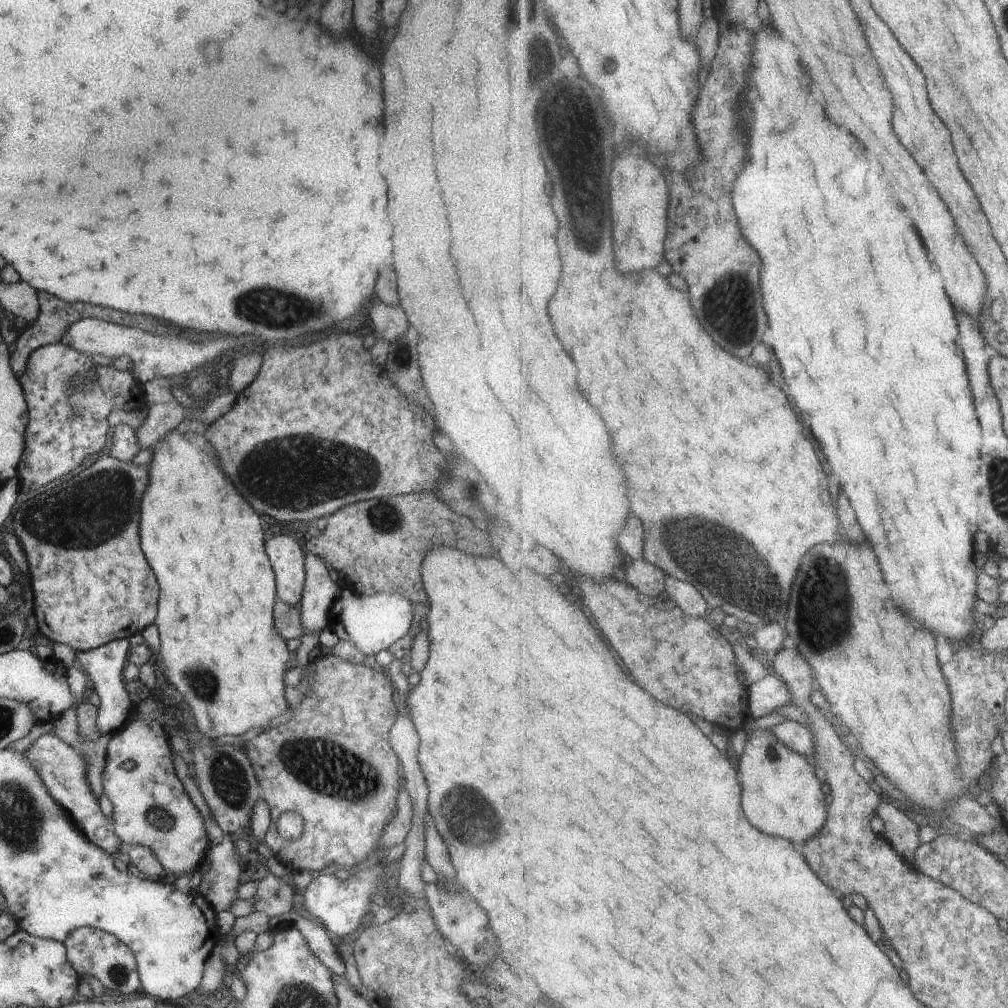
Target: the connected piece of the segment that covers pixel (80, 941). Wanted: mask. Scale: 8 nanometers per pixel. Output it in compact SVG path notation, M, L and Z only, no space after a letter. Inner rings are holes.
M84 926L72 930L63 942L66 947L68 962L79 976L90 975L97 978L104 988L120 994L134 994L140 988L138 982L138 964L132 950L120 942L116 936L98 928Z

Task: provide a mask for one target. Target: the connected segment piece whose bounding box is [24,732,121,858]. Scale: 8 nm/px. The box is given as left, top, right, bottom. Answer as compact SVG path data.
M54 732L42 735L34 740L24 752L24 756L28 758L32 768L38 772L40 780L48 789L48 794L53 796L61 807L64 807L80 832L83 832L92 844L96 844L114 858L120 850L121 840L114 832L113 817L106 818L104 816L98 801L92 794L86 774L85 757L78 754L70 744L58 738Z

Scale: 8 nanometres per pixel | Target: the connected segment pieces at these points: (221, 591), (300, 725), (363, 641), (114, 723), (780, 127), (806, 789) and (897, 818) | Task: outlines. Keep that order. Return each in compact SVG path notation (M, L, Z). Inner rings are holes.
M171 431L166 438L157 441L150 464L152 464L150 466L150 484L148 484L148 492L144 496L144 502L142 502L140 538L142 538L142 552L144 552L150 568L154 570L154 574L160 582L160 602L158 602L156 628L158 629L160 642L158 656L160 656L162 666L164 666L164 676L166 676L166 680L169 680L169 684L182 694L184 702L188 704L188 708L192 710L192 714L196 718L197 730L203 733L204 736L209 736L211 739L220 738L220 736L240 736L240 734L246 734L252 728L266 728L274 716L280 716L288 708L288 702L286 702L286 696L284 696L287 684L284 683L282 678L284 678L287 671L286 664L288 664L288 658L290 658L290 650L286 646L286 641L276 634L276 628L274 628L272 610L274 610L274 600L277 596L276 582L274 582L274 572L272 572L270 560L264 552L264 532L262 532L260 516L244 502L242 496L238 496L232 482L218 468L220 462L214 448L200 434L190 434L190 432L180 434Z
M335 655L320 656L310 666L302 670L302 678L296 688L304 697L300 703L301 708L293 715L290 722L266 730L260 733L249 742L242 744L246 756L250 759L252 766L266 768L266 758L276 758L294 778L300 782L316 788L322 796L340 798L352 804L352 808L366 810L366 816L356 820L354 816L340 816L336 818L336 804L326 812L326 806L320 808L320 812L296 812L300 814L312 826L304 828L302 836L298 840L287 842L278 834L274 806L268 806L271 812L271 824L263 839L266 846L272 850L274 857L287 865L291 871L308 870L313 873L329 871L331 868L351 869L358 866L368 856L376 851L378 840L382 836L382 828L396 816L397 796L402 789L401 762L390 742L388 742L390 728L394 726L397 719L397 693L393 681L387 673L368 668L363 663L350 663Z
M345 585L332 605L328 622L339 640L348 640L364 656L385 658L387 648L408 635L413 616L412 603L400 594L376 593L364 596Z
M110 643L88 651L76 651L76 660L80 661L83 671L88 674L91 685L90 690L95 690L100 698L97 708L96 728L100 734L114 734L117 732L133 713L135 704L132 703L124 684L122 671L125 668L129 648L112 648Z
M761 24L760 30L756 30L754 36L756 36L756 68L752 72L752 88L748 92L748 98L752 102L752 160L748 162L746 170L742 172L740 176L740 184L736 184L736 192L734 192L734 200L736 200L736 214L738 214L738 222L740 222L740 228L742 228L742 234L746 236L747 240L750 240L762 254L762 278L760 278L760 286L762 286L762 292L764 292L764 308L768 308L768 314L770 314L770 324L772 324L772 330L774 330L774 350L778 354L778 360L782 364L782 370L784 370L784 378L790 386L790 392L792 392L792 398L796 400L796 408L806 408L802 412L802 418L804 418L804 424L806 428L820 440L826 456L828 456L828 462L832 466L832 472L834 476L840 480L840 486L842 490L850 496L852 500L852 506L858 510L858 518L860 518L860 524L864 528L864 532L868 534L872 546L876 548L876 554L880 556L880 564L884 564L884 576L888 580L888 588L892 592L892 598L900 604L902 612L912 618L912 620L918 620L922 626L926 626L928 630L932 630L936 636L946 636L946 638L952 638L952 640L964 639L969 642L973 642L971 635L976 628L976 604L978 604L978 580L980 580L980 574L978 574L978 566L976 566L976 532L980 528L974 528L972 524L976 524L976 514L970 514L972 506L978 508L978 498L984 494L984 486L986 486L986 472L982 470L984 466L984 458L982 458L982 448L984 448L984 428L980 426L980 418L978 418L978 412L976 412L976 400L974 400L974 392L972 392L972 384L970 384L970 378L968 378L968 364L966 364L966 358L964 358L964 348L962 348L962 338L960 338L960 324L958 324L958 314L956 314L956 308L946 292L946 286L944 286L944 276L936 264L936 260L930 260L930 254L916 230L916 224L914 224L914 218L890 196L890 192L886 190L884 186L884 180L882 180L882 174L880 174L880 164L874 160L870 160L868 156L868 150L862 146L862 142L850 132L850 130L844 130L840 128L836 122L828 120L824 108L822 108L822 102L824 102L824 96L820 92L812 92L812 78L808 76L808 72L804 70L804 66L800 64L800 54L796 50L796 46L788 40L782 40L782 36L778 36L772 28L768 28L767 24Z
M772 729L748 731L739 768L744 776L744 810L756 828L804 844L827 827L831 807L816 776L815 762L784 744Z
M884 802L878 806L878 815L885 823L884 836L891 841L896 852L899 852L904 860L915 865L917 852L923 845L920 841L921 826L890 802Z

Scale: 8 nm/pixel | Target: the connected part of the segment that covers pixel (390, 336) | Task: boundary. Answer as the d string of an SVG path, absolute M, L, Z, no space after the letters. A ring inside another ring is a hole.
M372 302L372 308L369 310L370 322L375 326L379 336L388 342L398 340L406 330L408 330L409 320L407 313L400 310L400 306L388 306L384 302Z

